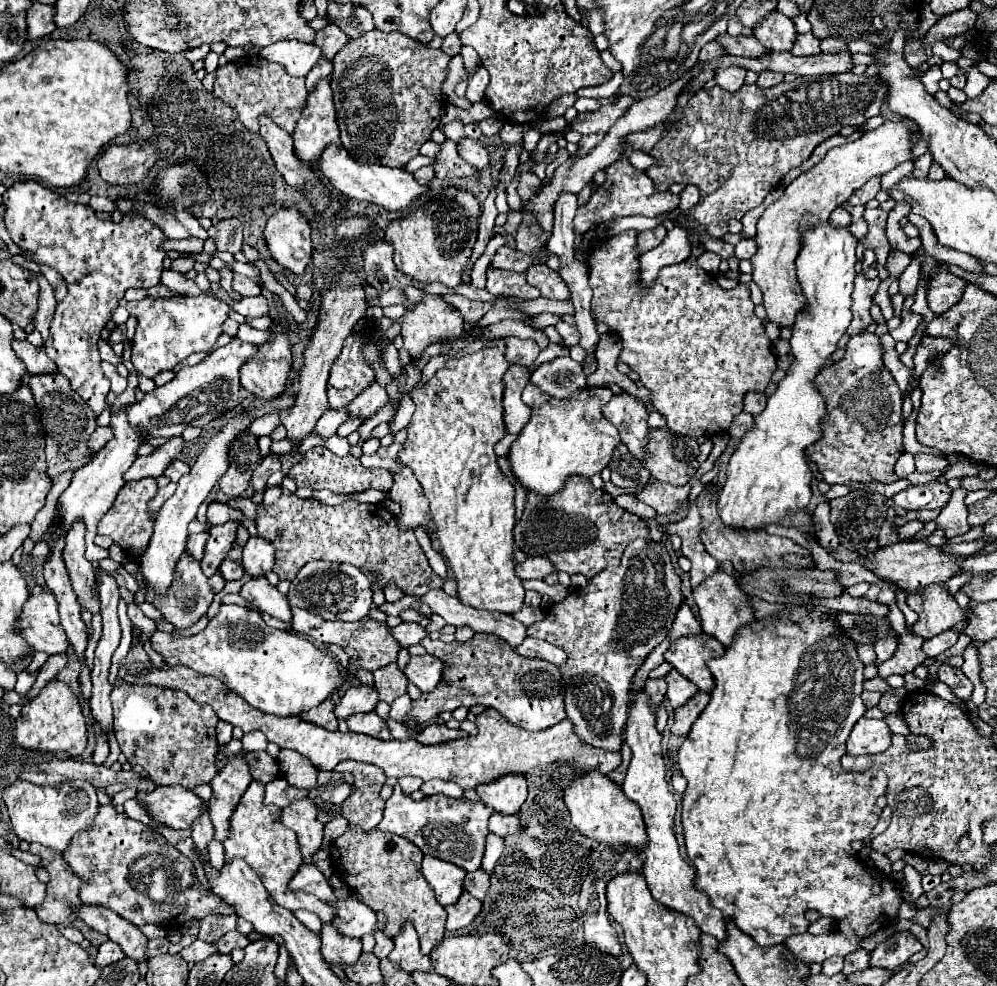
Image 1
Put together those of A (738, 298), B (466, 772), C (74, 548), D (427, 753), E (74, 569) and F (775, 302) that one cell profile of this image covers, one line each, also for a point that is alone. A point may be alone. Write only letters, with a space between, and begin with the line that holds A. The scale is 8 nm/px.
A
B D
C E
F

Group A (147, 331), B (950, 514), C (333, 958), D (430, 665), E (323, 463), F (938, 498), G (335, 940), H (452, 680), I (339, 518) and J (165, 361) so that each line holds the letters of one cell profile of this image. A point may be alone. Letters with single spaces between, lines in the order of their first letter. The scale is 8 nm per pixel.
A J
B
C G
D
E
F
H
I

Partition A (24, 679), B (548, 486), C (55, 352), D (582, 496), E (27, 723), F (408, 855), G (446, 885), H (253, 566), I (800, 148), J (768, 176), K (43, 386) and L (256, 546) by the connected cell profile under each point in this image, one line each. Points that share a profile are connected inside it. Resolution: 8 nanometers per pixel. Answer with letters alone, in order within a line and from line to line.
A
B
C
D
E
F
G
H L
I J
K

